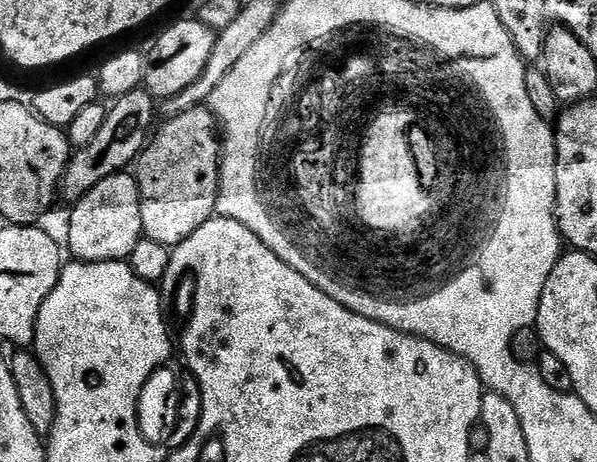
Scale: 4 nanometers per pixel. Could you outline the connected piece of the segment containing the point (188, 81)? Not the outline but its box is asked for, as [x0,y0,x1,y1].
[144,17,217,100]

